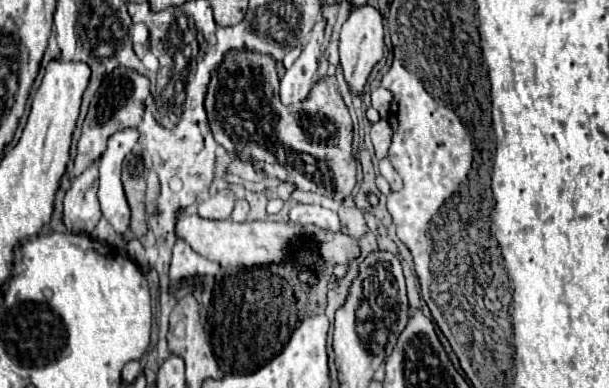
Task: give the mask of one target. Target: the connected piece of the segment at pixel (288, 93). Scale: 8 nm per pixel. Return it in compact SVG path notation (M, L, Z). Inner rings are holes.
M317 22L311 32L311 40L303 48L301 56L295 60L295 64L285 72L281 78L281 88L279 88L279 98L281 102L287 104L297 104L307 98L309 90L315 84L315 72L317 72L317 58L319 58L319 48L323 42L323 28L325 22Z

